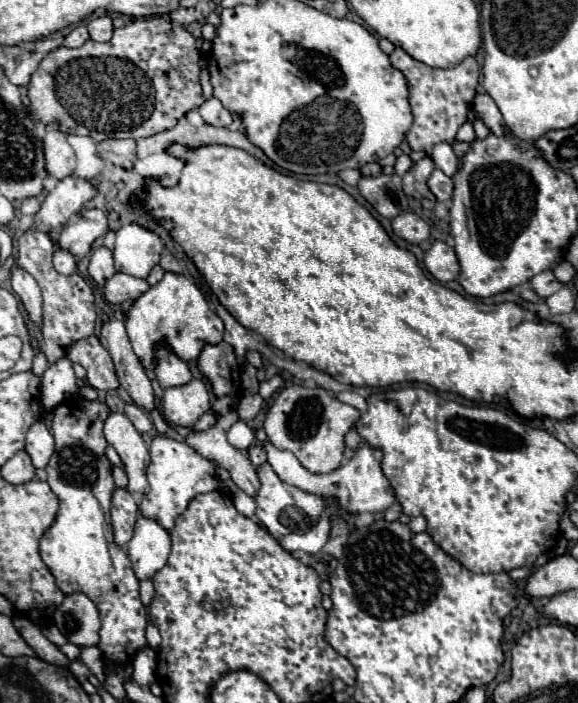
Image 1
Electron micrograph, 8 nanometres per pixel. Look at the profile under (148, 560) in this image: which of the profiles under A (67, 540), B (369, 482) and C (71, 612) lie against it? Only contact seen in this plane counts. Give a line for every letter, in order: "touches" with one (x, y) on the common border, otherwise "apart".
A: touches (131, 565)
B: apart
C: apart

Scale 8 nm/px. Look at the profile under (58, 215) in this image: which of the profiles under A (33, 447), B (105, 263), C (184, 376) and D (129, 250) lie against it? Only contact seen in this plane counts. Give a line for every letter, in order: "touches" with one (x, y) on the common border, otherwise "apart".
A: apart
B: apart
C: apart
D: apart

